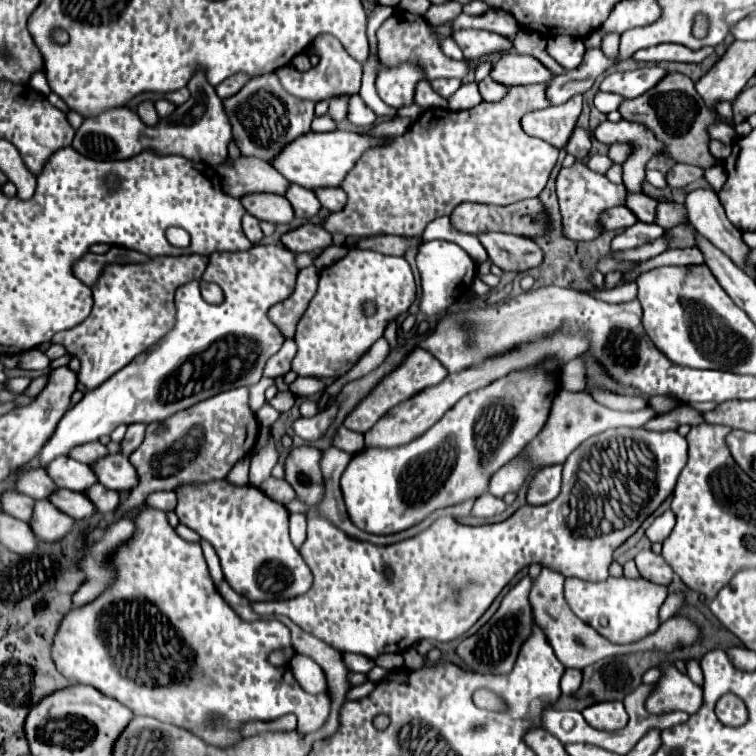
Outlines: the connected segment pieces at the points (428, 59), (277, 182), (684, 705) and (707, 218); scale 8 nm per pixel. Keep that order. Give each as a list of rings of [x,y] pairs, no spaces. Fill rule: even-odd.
[[[394,12],[394,16],[390,16],[378,30],[378,56],[382,64],[398,64],[398,62],[406,62],[406,60],[418,60],[418,64],[422,64],[424,72],[426,72],[426,80],[438,80],[438,78],[466,78],[470,74],[470,64],[466,60],[452,60],[448,56],[442,54],[436,36],[432,36],[430,32],[448,32],[450,22],[444,26],[430,26],[422,16],[410,14],[410,12]]]
[[[240,156],[236,162],[224,162],[218,172],[222,176],[224,192],[234,198],[256,192],[284,196],[290,188],[290,182],[284,180],[284,176],[272,164],[256,158]]]
[[[660,664],[662,678],[654,684],[650,696],[646,698],[646,710],[650,714],[668,714],[672,710],[682,710],[688,714],[698,712],[704,702],[704,692],[698,684],[690,680],[688,674],[676,670],[674,664]]]
[[[696,188],[686,196],[684,204],[688,208],[688,222],[716,248],[730,256],[738,268],[754,278],[754,268],[744,264],[750,248],[742,242],[740,230],[734,228],[726,218],[718,194],[710,188]]]

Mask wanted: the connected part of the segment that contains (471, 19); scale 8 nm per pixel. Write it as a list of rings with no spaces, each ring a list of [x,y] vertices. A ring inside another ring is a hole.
[[[492,8],[486,14],[482,14],[482,16],[466,16],[466,14],[460,14],[458,18],[454,18],[452,32],[462,30],[462,28],[476,28],[476,30],[496,32],[496,34],[506,36],[510,40],[520,30],[520,26],[516,24],[514,16],[510,16],[508,12],[502,12],[502,10],[492,10]]]

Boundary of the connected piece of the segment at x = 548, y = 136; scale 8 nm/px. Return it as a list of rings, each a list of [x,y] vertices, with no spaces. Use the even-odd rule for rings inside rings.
[[[576,94],[566,104],[556,106],[552,110],[528,112],[528,116],[522,118],[522,128],[530,136],[538,136],[554,144],[556,148],[562,148],[576,126],[580,110],[582,110],[582,96]]]

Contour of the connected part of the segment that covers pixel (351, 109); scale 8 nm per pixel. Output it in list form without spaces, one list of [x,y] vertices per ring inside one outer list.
[[[350,96],[348,104],[348,120],[358,128],[372,128],[376,124],[376,114],[360,96]]]

